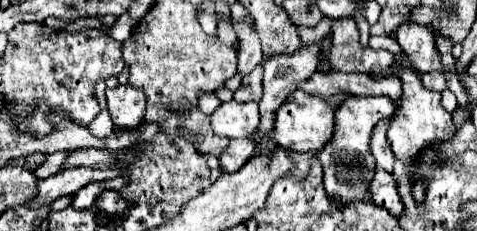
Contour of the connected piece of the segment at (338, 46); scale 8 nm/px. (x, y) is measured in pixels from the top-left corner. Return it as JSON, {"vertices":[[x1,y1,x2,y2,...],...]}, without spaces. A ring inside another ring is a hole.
{"vertices":[[353,17,335,19,331,23,329,65,341,73,379,75,393,63,393,53,361,47,359,31]]}

